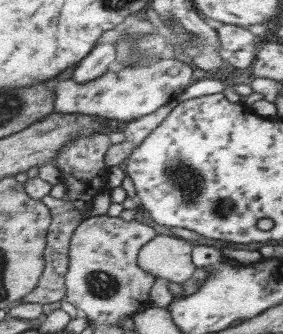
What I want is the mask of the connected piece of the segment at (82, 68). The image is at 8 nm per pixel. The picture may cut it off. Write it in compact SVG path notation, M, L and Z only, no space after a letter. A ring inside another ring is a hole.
M115 42L99 43L94 51L74 67L73 81L87 83L105 75L117 64L118 45Z

